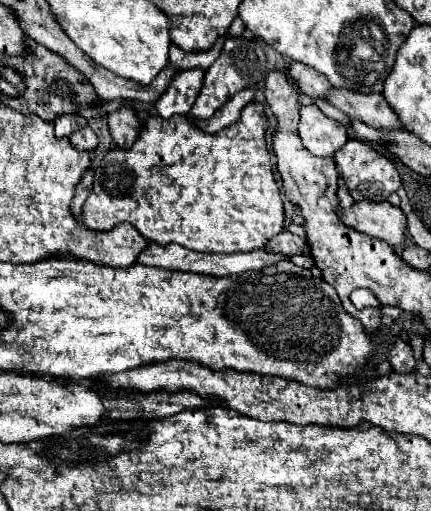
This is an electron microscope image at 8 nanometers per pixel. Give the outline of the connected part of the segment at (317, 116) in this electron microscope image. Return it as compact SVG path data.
M300 106L300 126L298 136L304 148L314 156L334 156L338 148L348 142L346 128L324 116L316 106Z

